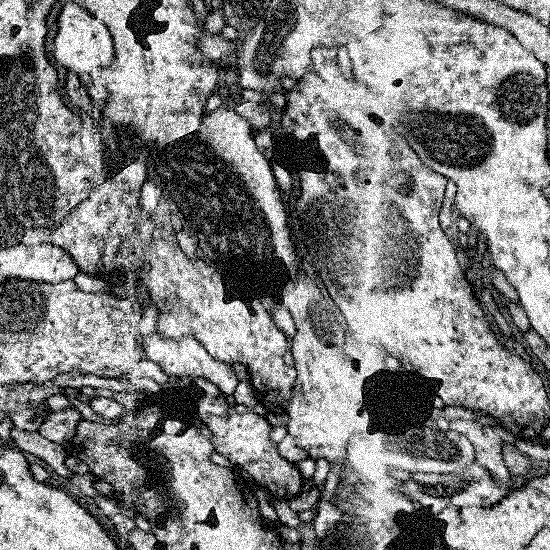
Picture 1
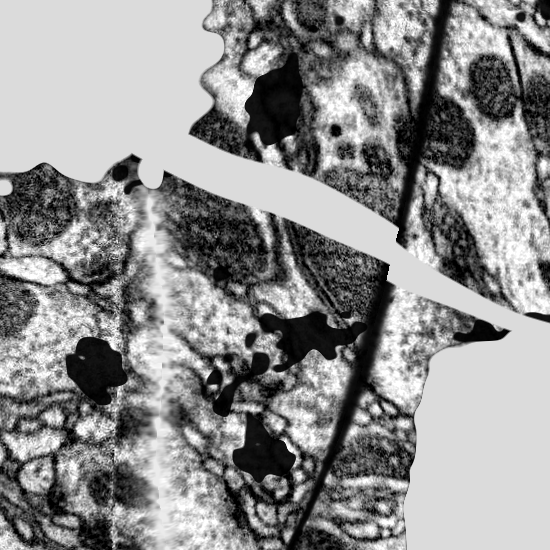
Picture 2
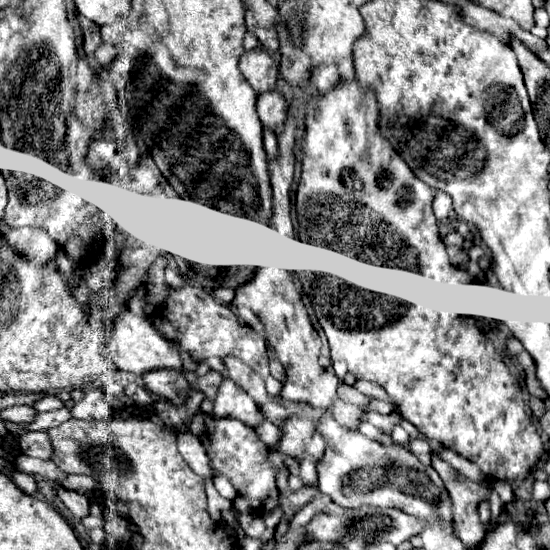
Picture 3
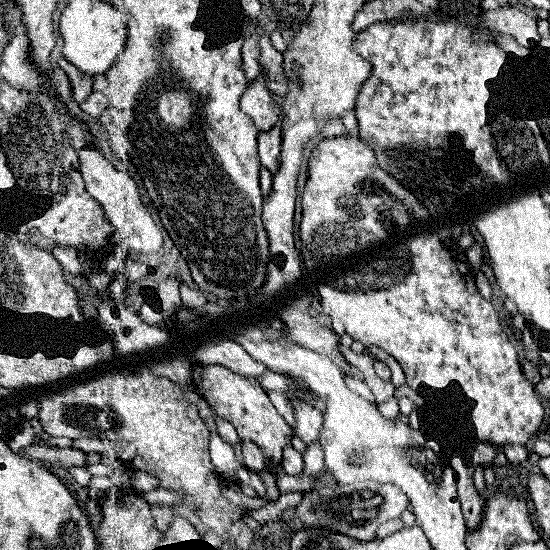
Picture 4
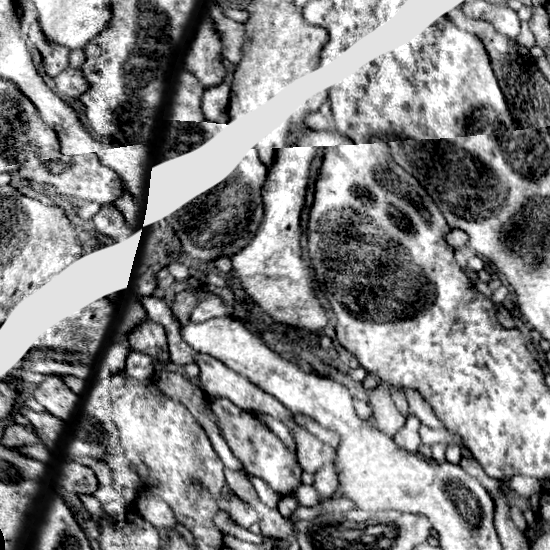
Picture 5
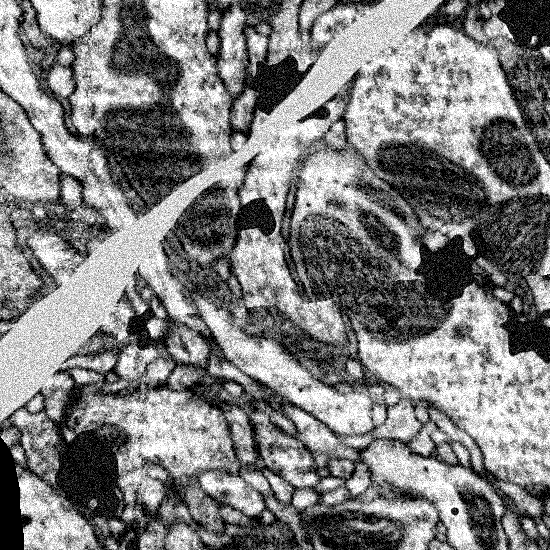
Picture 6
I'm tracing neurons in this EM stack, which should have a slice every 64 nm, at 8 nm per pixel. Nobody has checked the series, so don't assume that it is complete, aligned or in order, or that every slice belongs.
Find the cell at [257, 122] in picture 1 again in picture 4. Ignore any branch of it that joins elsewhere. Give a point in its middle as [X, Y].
[257, 102]

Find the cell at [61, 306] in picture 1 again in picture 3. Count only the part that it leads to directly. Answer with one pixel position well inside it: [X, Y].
[19, 340]

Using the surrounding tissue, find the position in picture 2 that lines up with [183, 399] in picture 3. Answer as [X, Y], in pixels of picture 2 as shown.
[193, 391]

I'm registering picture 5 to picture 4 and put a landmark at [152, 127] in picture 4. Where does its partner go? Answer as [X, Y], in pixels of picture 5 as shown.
[138, 105]

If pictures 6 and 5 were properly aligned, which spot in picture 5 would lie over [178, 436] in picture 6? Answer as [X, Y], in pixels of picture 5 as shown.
[149, 426]

